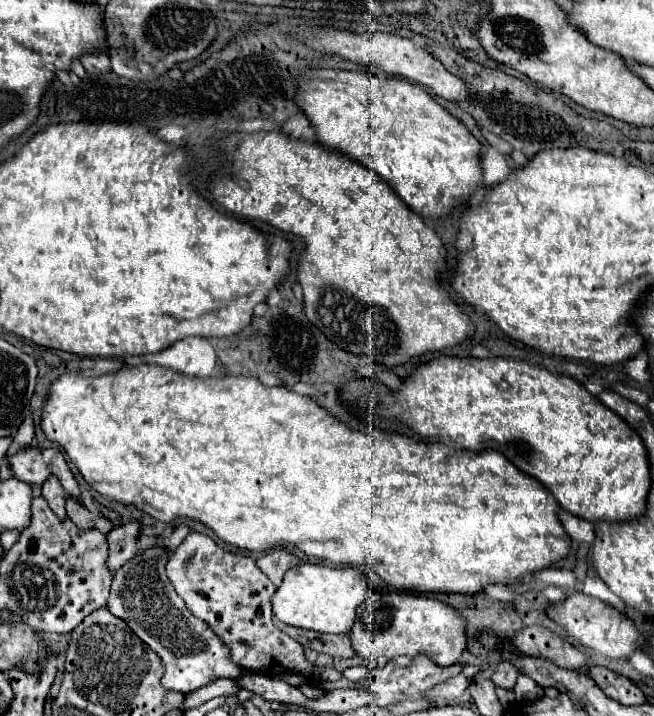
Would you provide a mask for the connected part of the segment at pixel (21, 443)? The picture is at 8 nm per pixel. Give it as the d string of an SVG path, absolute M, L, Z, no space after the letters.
M26 419L26 421L20 425L18 433L14 435L14 447L24 449L24 447L32 445L32 439L34 439L34 423L32 423L32 419Z

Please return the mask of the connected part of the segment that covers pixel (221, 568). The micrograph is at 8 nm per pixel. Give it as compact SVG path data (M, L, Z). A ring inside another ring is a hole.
M190 533L170 555L166 575L176 593L184 599L190 613L206 621L208 627L214 629L214 633L226 643L230 649L230 659L236 665L266 675L294 673L308 683L320 681L314 663L310 663L304 655L304 647L292 637L284 635L272 623L270 597L274 595L276 587L258 569L252 557L224 551L208 535Z

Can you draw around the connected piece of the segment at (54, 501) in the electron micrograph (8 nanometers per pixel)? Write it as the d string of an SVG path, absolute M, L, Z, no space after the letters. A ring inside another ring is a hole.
M52 475L46 485L42 485L42 497L48 501L50 509L60 517L60 519L66 519L66 509L64 509L64 503L66 503L66 493L60 485L60 481Z

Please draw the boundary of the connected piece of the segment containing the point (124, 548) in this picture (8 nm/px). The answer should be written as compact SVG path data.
M128 521L122 527L116 527L108 533L108 559L106 565L110 573L120 569L124 563L128 563L134 553L136 553L136 543L138 543L138 531L140 523L138 521Z

